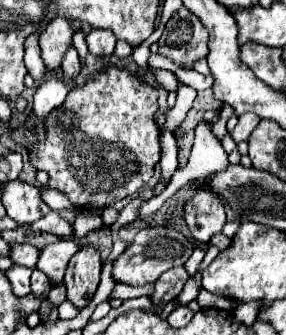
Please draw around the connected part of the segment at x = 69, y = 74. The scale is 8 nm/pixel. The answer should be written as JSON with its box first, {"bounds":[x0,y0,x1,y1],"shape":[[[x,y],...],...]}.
{"bounds":[60,46,80,78],"shape":[[[70,46],[70,48],[68,48],[68,52],[64,54],[60,68],[62,68],[62,76],[64,76],[64,78],[74,78],[74,76],[80,72],[78,50],[76,50],[74,46]]]}

